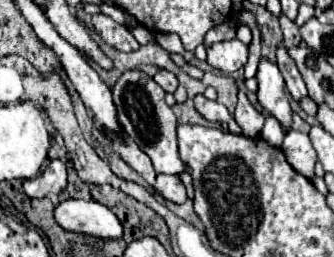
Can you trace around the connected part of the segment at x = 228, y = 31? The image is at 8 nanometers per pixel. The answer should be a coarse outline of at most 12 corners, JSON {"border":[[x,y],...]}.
{"border":[[232,21],[210,29],[204,45],[231,40],[236,37]]}

